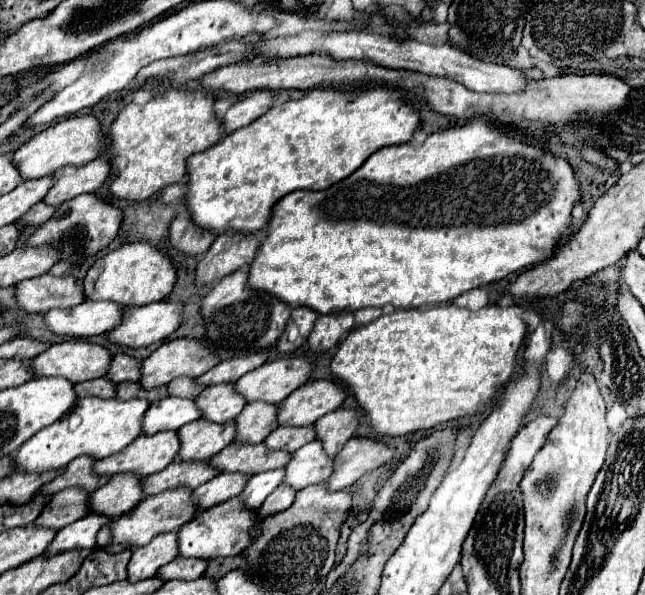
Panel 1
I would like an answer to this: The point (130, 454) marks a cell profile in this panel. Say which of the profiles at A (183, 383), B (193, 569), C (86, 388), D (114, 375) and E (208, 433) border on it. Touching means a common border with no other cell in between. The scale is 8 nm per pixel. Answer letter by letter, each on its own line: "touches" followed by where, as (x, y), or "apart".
A: apart
B: apart
C: apart
D: apart
E: touches (178, 443)

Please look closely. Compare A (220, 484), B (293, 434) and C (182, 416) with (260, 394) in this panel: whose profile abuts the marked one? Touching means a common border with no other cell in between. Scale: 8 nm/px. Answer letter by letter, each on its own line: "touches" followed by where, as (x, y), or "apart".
A: apart
B: apart
C: apart

